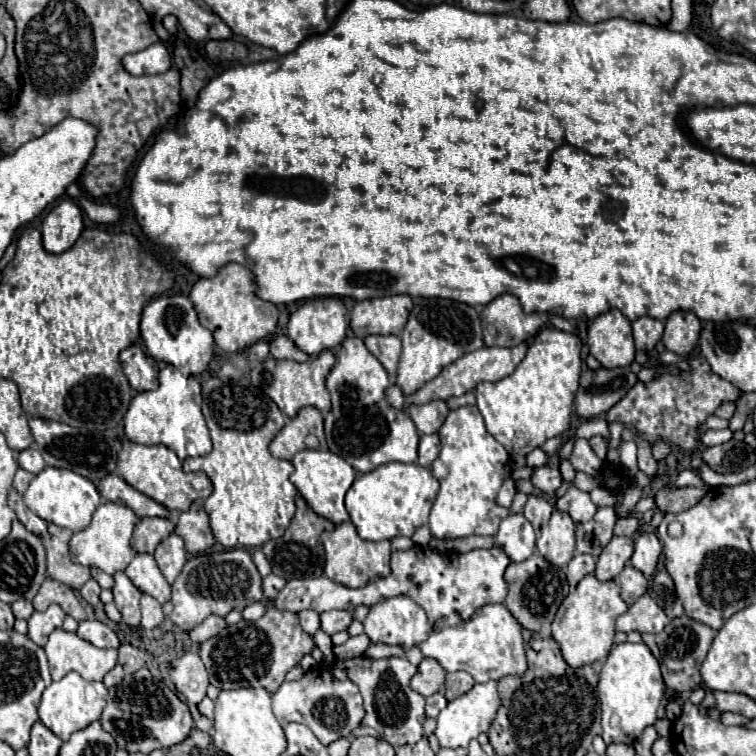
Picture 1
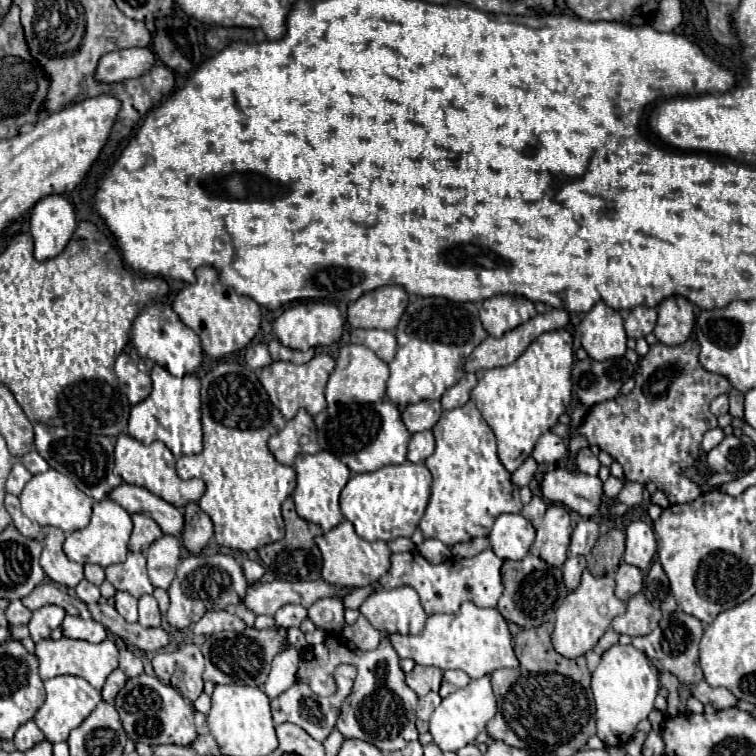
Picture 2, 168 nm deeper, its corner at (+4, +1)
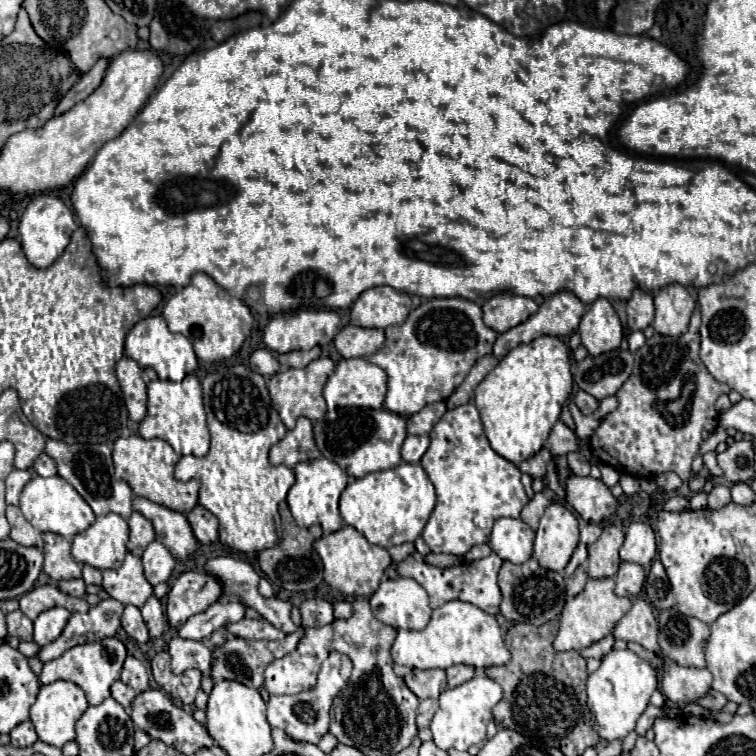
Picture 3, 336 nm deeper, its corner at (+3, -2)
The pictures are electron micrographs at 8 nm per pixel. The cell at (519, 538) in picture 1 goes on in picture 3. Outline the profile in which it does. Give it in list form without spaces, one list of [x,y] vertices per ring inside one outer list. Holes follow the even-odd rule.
[[[500,518],[492,528],[492,536],[488,546],[502,560],[512,564],[524,564],[532,558],[534,546],[534,530],[516,518]]]

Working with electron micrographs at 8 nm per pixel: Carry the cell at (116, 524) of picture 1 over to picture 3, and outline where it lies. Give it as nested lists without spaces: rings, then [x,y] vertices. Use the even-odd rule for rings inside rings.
[[[118,514],[98,516],[92,526],[76,534],[72,558],[78,564],[90,564],[100,570],[120,568],[126,556],[128,522]]]

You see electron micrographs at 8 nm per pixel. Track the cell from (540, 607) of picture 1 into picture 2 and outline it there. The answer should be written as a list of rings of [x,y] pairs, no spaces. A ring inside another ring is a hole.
[[[529,553],[521,561],[505,561],[501,567],[501,579],[505,591],[499,599],[497,609],[505,621],[517,623],[519,627],[539,627],[547,621],[555,621],[555,611],[567,595],[559,567],[551,567],[539,555]]]

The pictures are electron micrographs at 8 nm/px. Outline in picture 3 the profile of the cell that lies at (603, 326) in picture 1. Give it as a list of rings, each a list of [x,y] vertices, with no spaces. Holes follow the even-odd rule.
[[[598,298],[590,304],[588,312],[582,316],[578,326],[582,346],[592,354],[600,356],[610,350],[618,350],[622,342],[622,324],[612,308],[610,300]]]

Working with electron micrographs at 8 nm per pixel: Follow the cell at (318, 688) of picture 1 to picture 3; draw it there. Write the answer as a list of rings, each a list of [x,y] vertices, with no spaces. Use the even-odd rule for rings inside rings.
[[[330,652],[330,656],[322,664],[322,670],[318,674],[318,684],[314,690],[290,694],[290,696],[270,696],[270,700],[268,700],[268,722],[270,722],[270,726],[284,730],[294,740],[318,744],[318,740],[324,734],[328,734],[332,700],[348,684],[350,674],[352,674],[352,660],[348,660],[348,656],[344,656],[340,652]]]

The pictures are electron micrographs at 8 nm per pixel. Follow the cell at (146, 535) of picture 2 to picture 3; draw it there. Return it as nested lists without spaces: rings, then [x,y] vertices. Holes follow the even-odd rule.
[[[132,512],[130,520],[130,542],[128,542],[128,550],[134,556],[142,556],[142,552],[146,550],[146,546],[156,538],[154,534],[154,526],[150,520],[146,520],[140,512]]]

